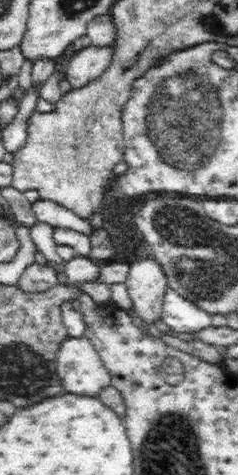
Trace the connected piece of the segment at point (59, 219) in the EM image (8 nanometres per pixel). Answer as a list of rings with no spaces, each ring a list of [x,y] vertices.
[[[38,199],[30,203],[32,213],[40,223],[48,223],[53,227],[68,227],[80,233],[90,233],[91,223],[84,220],[69,209],[50,200]]]

